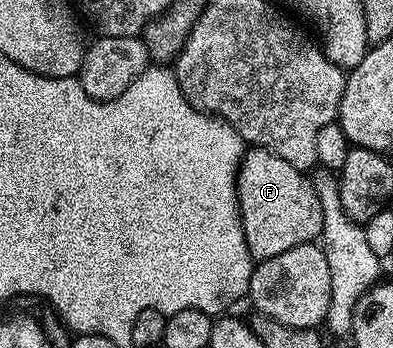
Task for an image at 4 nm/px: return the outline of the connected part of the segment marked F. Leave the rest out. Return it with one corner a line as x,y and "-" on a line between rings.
251,148
244,153
243,162
239,166
239,177
235,179
241,224
245,232
245,244
249,248
252,259
262,260
281,256
281,252
289,252
289,248
297,248
297,244
315,242
322,232
322,208
317,192
312,186
312,179
293,164
288,164
268,150

